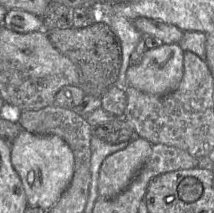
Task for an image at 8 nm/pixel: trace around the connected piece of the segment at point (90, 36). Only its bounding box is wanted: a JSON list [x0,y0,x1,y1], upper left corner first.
[47,21,122,98]

